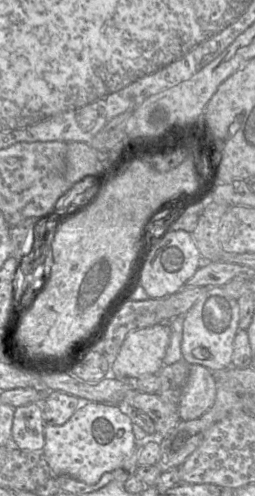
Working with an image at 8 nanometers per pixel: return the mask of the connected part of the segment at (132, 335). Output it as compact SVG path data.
M168 323L129 332L111 365L110 375L120 380L137 380L147 374L157 374L164 366L169 343Z

